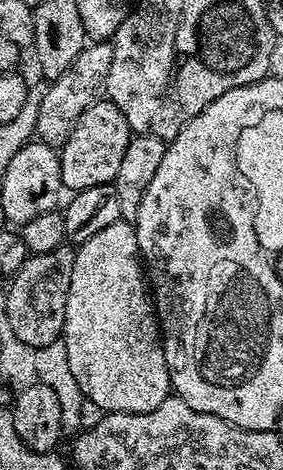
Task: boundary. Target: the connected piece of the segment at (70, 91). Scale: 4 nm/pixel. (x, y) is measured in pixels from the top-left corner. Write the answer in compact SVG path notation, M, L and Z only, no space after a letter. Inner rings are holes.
M97 41L95 43L85 44L84 49L58 75L49 85L48 90L40 97L40 106L35 106L35 136L44 145L51 149L59 150L70 139L78 119L82 119L82 111L90 107L94 102L101 100L106 93L106 75L110 71L110 62L114 59L114 51L108 41Z

